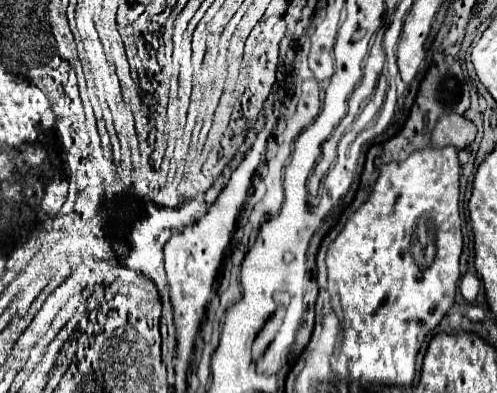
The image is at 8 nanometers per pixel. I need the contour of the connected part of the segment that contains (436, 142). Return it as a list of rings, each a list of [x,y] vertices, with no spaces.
[[[446,114],[432,130],[432,146],[454,146],[458,152],[468,148],[476,138],[476,126],[458,114]]]

